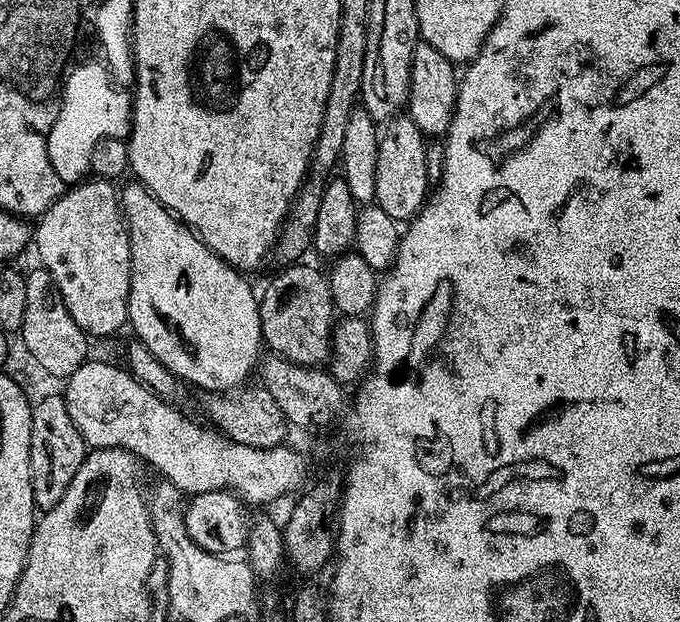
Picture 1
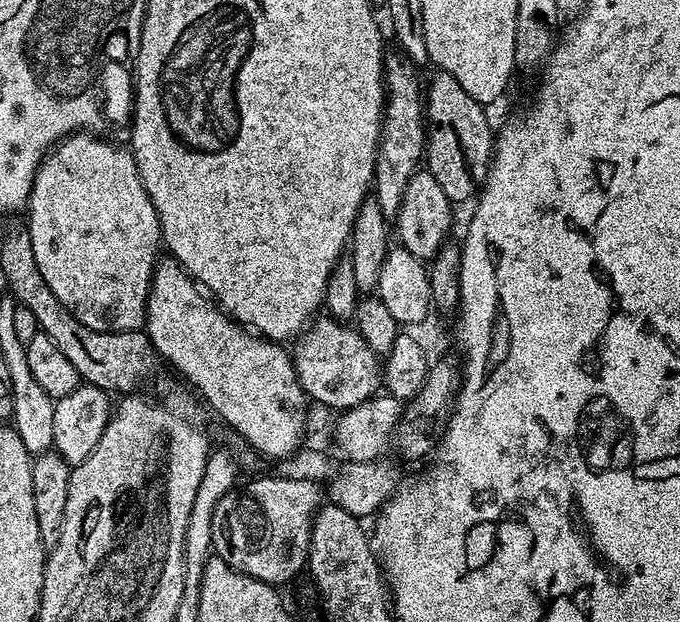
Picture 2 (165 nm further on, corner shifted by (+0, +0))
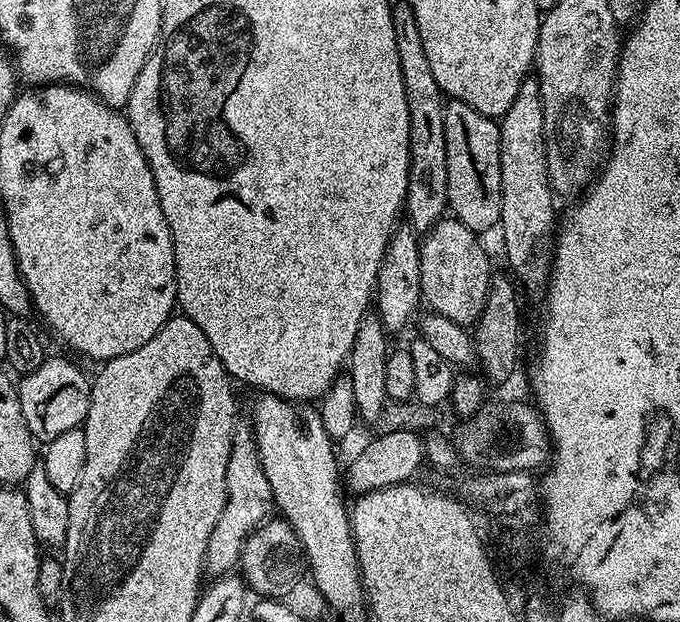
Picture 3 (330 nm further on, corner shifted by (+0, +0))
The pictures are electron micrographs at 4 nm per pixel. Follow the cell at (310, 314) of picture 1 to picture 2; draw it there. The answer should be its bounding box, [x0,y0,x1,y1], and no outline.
[292,316,382,412]

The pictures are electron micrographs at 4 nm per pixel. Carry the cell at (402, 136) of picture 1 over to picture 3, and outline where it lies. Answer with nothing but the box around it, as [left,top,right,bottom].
[420,218,494,325]

